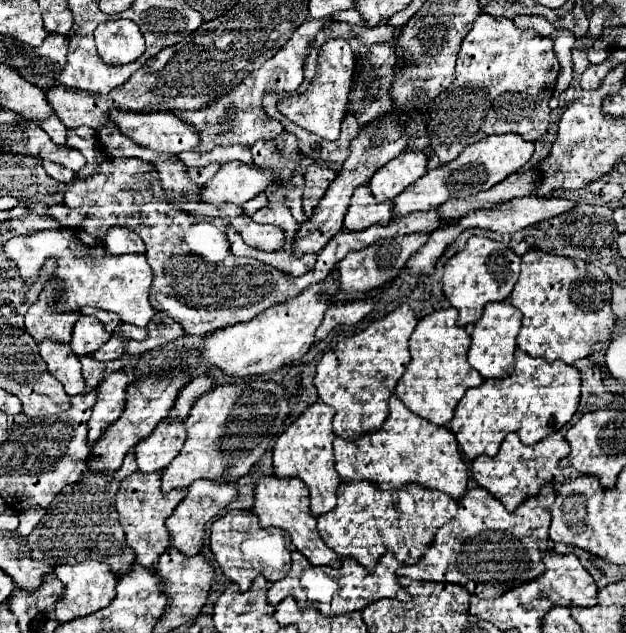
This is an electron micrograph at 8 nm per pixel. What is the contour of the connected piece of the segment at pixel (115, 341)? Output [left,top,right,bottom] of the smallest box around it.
[92,332,126,362]

